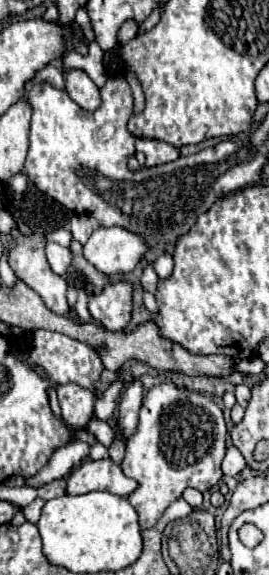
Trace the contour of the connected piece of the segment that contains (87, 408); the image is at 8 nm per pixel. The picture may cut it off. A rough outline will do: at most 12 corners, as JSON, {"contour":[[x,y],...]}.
{"contour":[[57,386],[63,420],[83,428],[93,416],[93,390]]}

